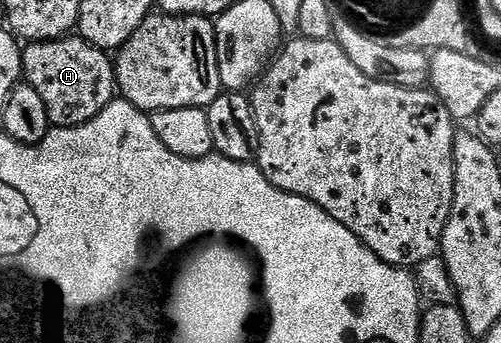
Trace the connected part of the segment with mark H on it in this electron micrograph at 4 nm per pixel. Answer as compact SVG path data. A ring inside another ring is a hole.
M65 37L51 39L45 43L29 42L23 48L22 54L24 56L23 78L38 93L38 97L42 97L52 127L77 127L88 123L94 117L98 117L98 113L102 113L102 109L106 109L106 105L110 105L113 99L117 98L116 69L109 52L87 43L85 39Z

